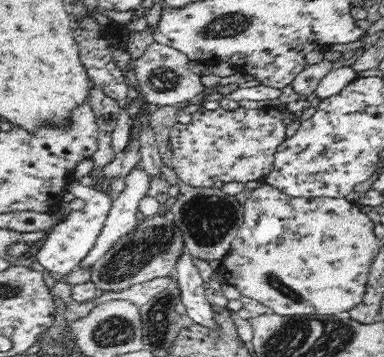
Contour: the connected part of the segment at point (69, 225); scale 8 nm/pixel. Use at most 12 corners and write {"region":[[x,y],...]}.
{"region":[[78,180],[84,199],[53,227],[35,255],[49,273],[77,270],[102,232],[116,196]]}

